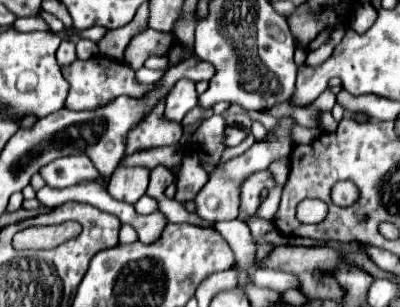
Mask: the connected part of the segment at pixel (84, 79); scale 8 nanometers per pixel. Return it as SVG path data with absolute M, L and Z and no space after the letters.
M90 57L86 61L74 61L74 65L62 69L66 81L70 83L70 93L66 99L66 107L72 111L82 111L82 109L96 109L100 105L106 105L118 95L138 95L142 97L146 91L152 89L152 85L136 85L134 83L134 71L126 67L124 63L110 61L106 57Z

